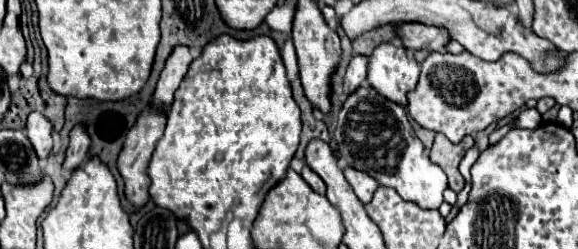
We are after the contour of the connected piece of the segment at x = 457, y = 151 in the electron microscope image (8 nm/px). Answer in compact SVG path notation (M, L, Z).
M436 133L436 141L432 145L432 151L430 151L430 159L434 163L438 163L446 175L448 175L448 185L460 193L464 189L464 177L460 175L458 171L458 165L464 157L464 153L474 145L474 137L466 135L460 143L450 143L448 137L444 137L442 133Z

